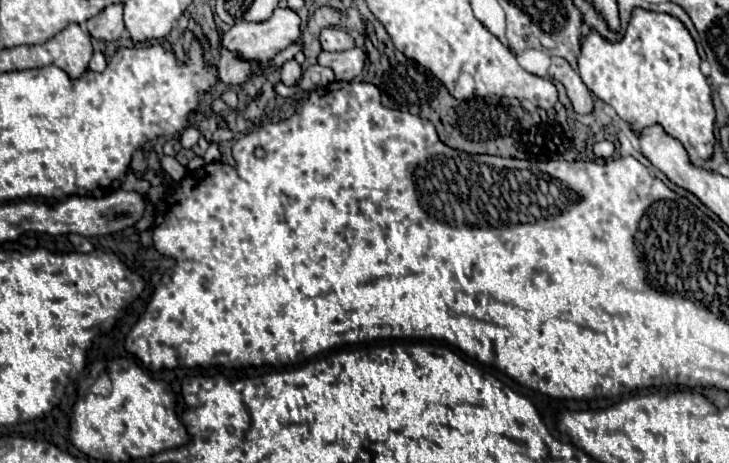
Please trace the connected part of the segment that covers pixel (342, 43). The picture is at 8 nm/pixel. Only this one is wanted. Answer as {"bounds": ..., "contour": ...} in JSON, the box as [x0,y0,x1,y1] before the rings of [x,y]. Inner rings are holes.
{"bounds":[320,28,354,52],"contour":[[[324,28],[320,32],[320,46],[322,50],[328,50],[328,52],[342,52],[342,50],[354,48],[354,40],[342,30]]]}

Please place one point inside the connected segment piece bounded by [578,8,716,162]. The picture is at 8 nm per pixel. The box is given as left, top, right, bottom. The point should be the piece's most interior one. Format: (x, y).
(653, 76)

